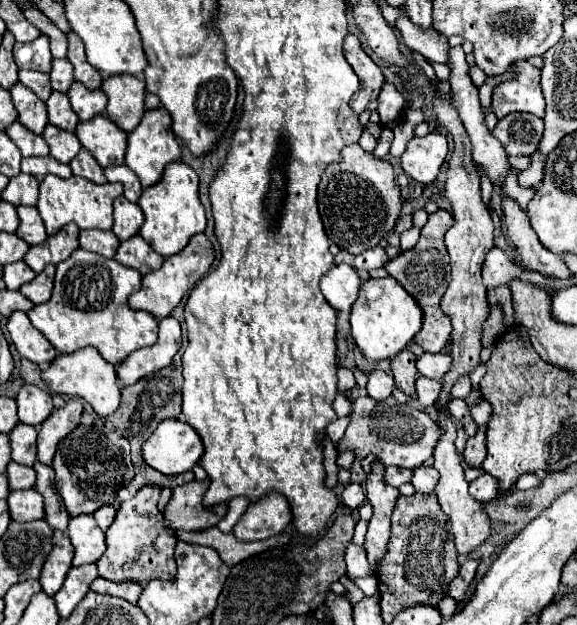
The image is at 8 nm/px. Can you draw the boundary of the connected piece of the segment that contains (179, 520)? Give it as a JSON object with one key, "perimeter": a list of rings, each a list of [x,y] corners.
{"perimeter":[[[208,479],[190,481],[186,485],[172,489],[172,499],[164,509],[164,523],[172,531],[204,531],[214,527],[224,515],[226,505],[216,505],[206,509],[202,497],[208,489]]]}

